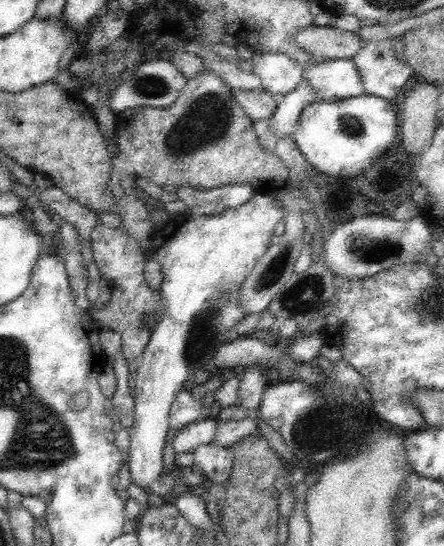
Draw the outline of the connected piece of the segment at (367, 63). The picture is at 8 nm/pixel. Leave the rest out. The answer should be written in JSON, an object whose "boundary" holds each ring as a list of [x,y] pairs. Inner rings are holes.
{"boundary":[[[393,40],[365,43],[352,58],[365,94],[393,100],[412,84],[412,68],[397,59],[392,44]]]}

